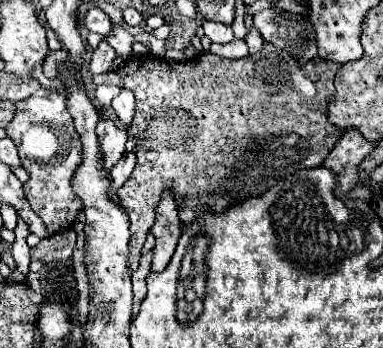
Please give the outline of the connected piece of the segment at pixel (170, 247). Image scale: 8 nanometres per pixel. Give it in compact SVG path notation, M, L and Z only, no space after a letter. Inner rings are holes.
M163 190L163 194L161 194L159 206L157 206L157 220L155 220L151 232L157 238L155 250L153 250L151 272L159 272L159 270L167 268L167 264L175 252L177 240L181 236L179 206L177 206L171 190Z

